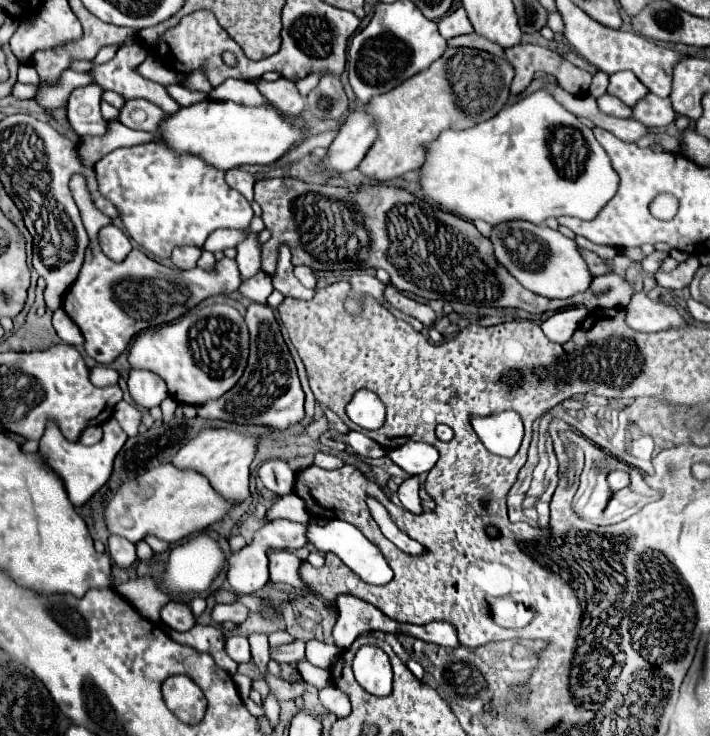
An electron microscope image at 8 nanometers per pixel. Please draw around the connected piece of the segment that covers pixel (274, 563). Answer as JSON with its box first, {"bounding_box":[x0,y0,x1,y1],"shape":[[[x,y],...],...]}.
{"bounding_box":[268,551,314,593],"shape":[[[270,551],[268,553],[270,581],[286,583],[296,589],[304,589],[304,591],[314,593],[304,583],[300,583],[300,577],[298,577],[300,565],[302,565],[302,561],[288,551]]]}

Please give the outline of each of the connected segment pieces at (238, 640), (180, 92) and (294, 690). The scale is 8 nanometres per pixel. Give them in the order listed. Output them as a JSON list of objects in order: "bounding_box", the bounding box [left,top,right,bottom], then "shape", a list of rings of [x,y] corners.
[{"bounding_box":[226,635,250,663],"shape":[[[232,635],[226,639],[226,653],[236,661],[236,663],[248,663],[250,661],[250,647],[246,637]]]},{"bounding_box":[166,85,206,107],"shape":[[[172,85],[172,87],[166,87],[166,89],[168,89],[170,97],[172,97],[174,101],[178,101],[182,107],[184,107],[184,105],[192,105],[192,103],[196,103],[196,101],[204,101],[204,99],[206,99],[206,95],[204,95],[204,93],[190,91],[190,89],[182,87],[182,85]]]},{"bounding_box":[266,673,306,701],"shape":[[[266,673],[266,681],[268,681],[270,691],[276,695],[278,701],[286,701],[286,699],[302,697],[304,691],[306,691],[304,681],[300,681],[300,683],[296,683],[296,685],[290,685],[290,683],[286,683],[286,681],[282,681],[282,679],[270,675],[270,673]]]}]

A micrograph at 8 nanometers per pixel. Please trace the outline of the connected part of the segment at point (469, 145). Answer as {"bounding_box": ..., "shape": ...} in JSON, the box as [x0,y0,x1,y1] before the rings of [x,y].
{"bounding_box":[420,89,620,225],"shape":[[[540,89],[540,91],[524,97],[522,101],[518,101],[514,105],[502,107],[498,115],[494,115],[492,119],[488,119],[484,123],[478,123],[476,127],[470,127],[464,131],[454,131],[454,129],[442,131],[440,139],[436,139],[436,143],[432,147],[428,147],[428,163],[424,163],[424,167],[422,167],[422,181],[420,183],[422,183],[426,199],[432,205],[444,207],[444,211],[452,211],[454,215],[462,215],[462,219],[468,219],[468,221],[482,219],[490,225],[496,225],[496,223],[502,223],[508,219],[524,219],[524,221],[542,225],[548,217],[560,217],[560,215],[570,215],[570,217],[578,217],[578,219],[594,219],[602,211],[604,203],[608,203],[612,199],[612,195],[616,193],[618,181],[620,181],[618,173],[612,169],[610,157],[602,149],[602,145],[596,141],[592,129],[582,125],[574,113],[570,113],[566,107],[562,107],[550,93]]]}

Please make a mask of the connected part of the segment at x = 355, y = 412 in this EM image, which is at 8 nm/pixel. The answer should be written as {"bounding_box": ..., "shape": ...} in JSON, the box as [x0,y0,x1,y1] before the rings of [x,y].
{"bounding_box":[346,389,384,429],"shape":[[[360,389],[346,405],[346,415],[362,429],[378,429],[384,423],[384,403],[376,393]]]}

